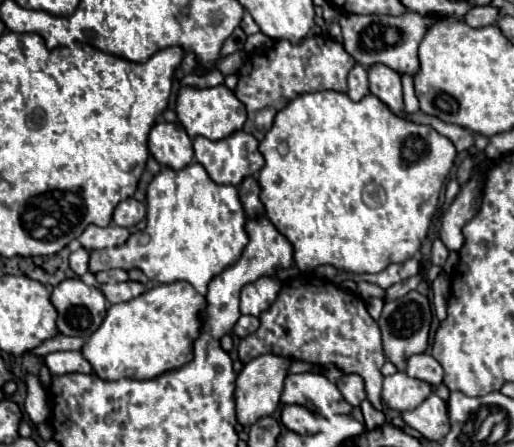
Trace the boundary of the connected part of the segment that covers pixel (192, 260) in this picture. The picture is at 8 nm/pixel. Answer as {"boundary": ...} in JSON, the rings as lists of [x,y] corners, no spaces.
{"boundary":[[[191,163],[181,171],[165,167],[147,187],[145,229],[133,233],[123,247],[91,251],[89,271],[99,273],[111,267],[129,271],[131,267],[139,267],[151,281],[187,281],[197,293],[207,295],[211,277],[239,261],[241,251],[249,241],[243,229],[245,219],[247,215],[243,213],[237,187],[211,181],[199,163]]]}

